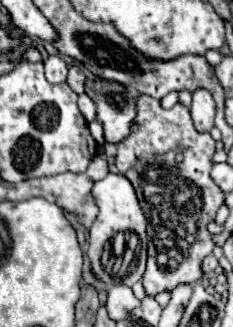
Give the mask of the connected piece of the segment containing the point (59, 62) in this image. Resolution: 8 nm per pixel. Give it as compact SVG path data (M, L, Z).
M50 55L46 61L46 79L50 83L64 83L66 81L66 75L68 75L68 65L62 57L58 55Z

